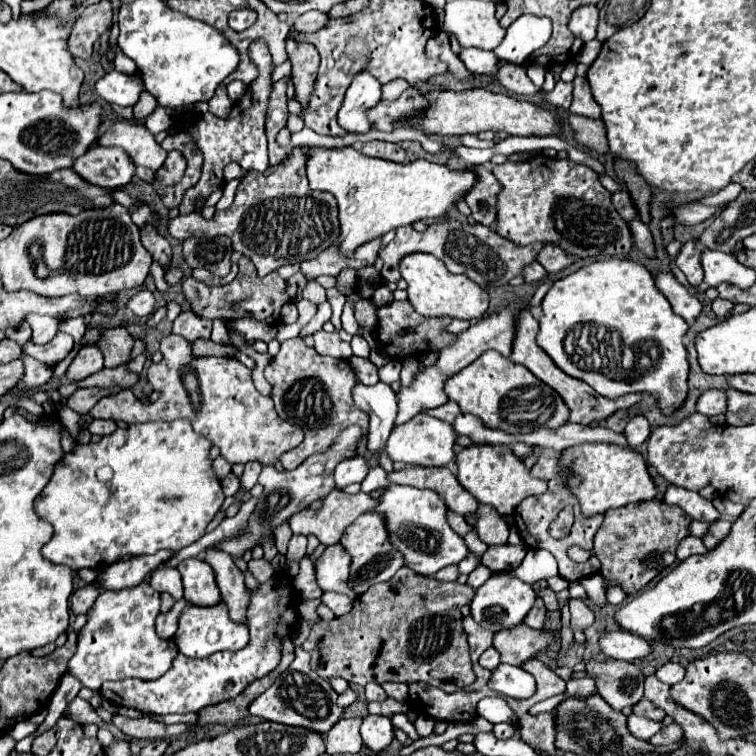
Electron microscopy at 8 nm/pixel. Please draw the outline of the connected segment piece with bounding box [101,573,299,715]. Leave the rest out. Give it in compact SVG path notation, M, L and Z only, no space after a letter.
M279 575L265 583L259 583L257 589L249 589L249 605L247 605L247 627L251 641L241 651L215 653L209 661L193 661L185 655L173 659L171 669L153 681L143 679L123 679L123 681L107 681L101 687L101 695L113 701L115 705L135 707L143 713L193 713L207 705L215 705L227 699L237 697L251 685L255 679L263 679L271 673L281 661L283 639L291 637L297 627L297 593L293 591L291 577Z

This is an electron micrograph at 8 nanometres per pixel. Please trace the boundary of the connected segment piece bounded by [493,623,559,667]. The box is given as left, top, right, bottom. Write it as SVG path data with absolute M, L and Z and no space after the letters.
M521 623L511 631L495 633L493 647L499 651L503 663L521 667L539 651L545 651L555 641L557 633L559 631L551 631L551 629L531 629L525 623Z

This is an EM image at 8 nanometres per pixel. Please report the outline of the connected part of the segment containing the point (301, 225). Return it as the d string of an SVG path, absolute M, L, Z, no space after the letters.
M297 147L283 163L267 167L267 171L263 173L247 171L241 185L237 187L235 201L231 203L231 227L227 227L225 209L217 211L211 221L201 219L197 229L203 231L203 237L231 235L233 249L249 257L257 267L259 275L267 275L281 265L315 259L337 239L339 221L335 197L325 191L309 189L305 163L307 151Z

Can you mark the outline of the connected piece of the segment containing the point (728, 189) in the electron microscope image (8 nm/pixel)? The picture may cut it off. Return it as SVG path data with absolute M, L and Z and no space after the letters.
M731 182L725 188L720 190L713 196L700 198L698 202L706 206L716 206L723 203L728 203L736 199L743 187L738 183Z

